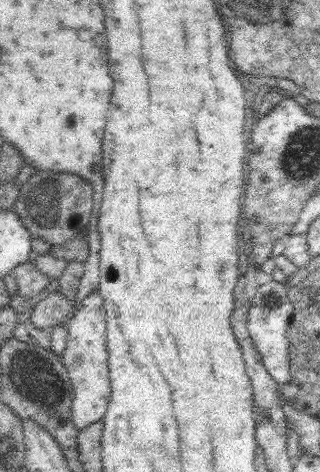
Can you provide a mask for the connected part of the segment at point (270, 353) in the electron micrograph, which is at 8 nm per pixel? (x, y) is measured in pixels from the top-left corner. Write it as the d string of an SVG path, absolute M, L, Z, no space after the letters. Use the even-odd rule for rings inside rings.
M266 282L266 284L258 286L258 290L250 298L250 308L246 314L246 330L256 346L256 352L260 354L260 362L264 364L268 376L276 384L288 384L292 378L290 368L288 368L290 338L286 332L290 326L290 318L292 318L292 312L290 312L292 304L290 304L286 290L288 290L288 286L278 284L278 282Z

